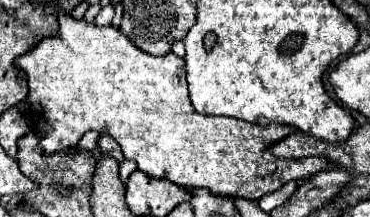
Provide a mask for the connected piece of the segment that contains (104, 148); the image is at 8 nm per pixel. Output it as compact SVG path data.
M101 135L97 145L99 145L99 153L103 153L103 155L109 155L109 157L117 159L119 163L123 161L123 153L121 153L121 147L119 147L119 145L117 145L117 141L113 141L109 135Z

